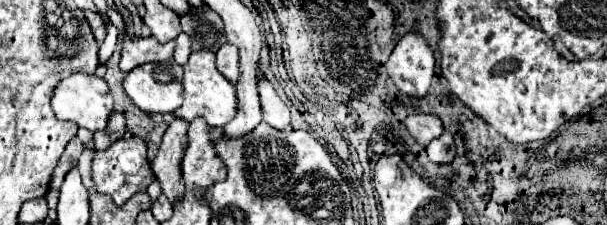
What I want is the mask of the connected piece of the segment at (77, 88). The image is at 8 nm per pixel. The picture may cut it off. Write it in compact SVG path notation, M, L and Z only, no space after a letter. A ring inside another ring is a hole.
M74 73L56 85L54 97L52 97L52 109L60 121L74 121L74 123L78 123L78 127L90 129L94 133L100 129L104 131L104 127L108 125L108 119L114 111L114 99L110 95L110 89L104 79L100 79L96 75Z

